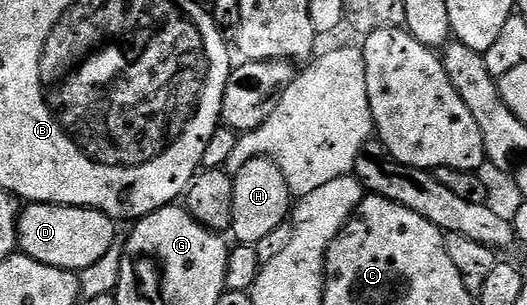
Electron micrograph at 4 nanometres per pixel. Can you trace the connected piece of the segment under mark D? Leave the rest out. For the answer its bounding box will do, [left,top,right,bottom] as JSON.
[17,203,118,273]

